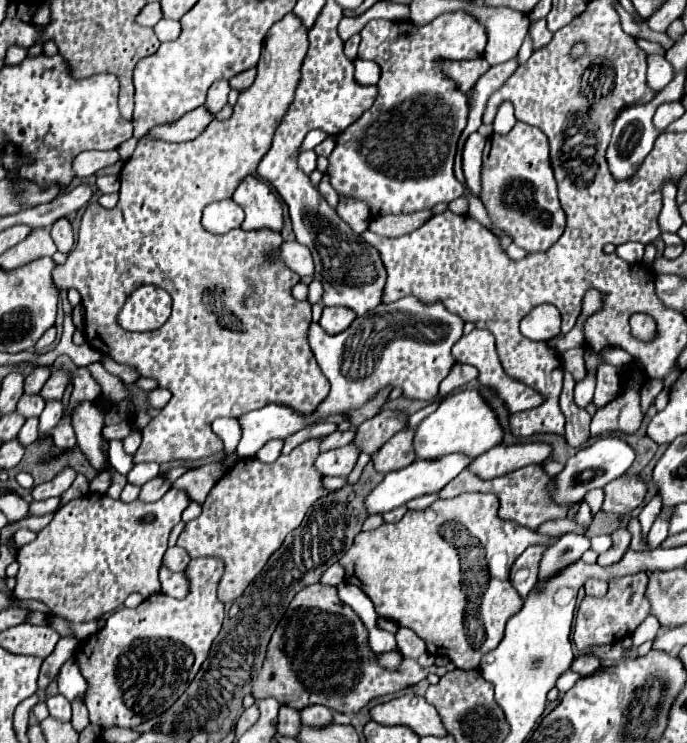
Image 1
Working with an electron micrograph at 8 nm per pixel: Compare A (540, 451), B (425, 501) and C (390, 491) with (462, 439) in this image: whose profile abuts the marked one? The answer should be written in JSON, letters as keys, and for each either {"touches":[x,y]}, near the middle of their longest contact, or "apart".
{"A":{"touches":[487,450]},"B":"apart","C":{"touches":[446,454]}}

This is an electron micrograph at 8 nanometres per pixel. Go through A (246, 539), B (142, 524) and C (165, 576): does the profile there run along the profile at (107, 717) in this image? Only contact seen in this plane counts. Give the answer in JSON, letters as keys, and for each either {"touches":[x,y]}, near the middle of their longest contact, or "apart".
{"A":{"touches":[221,576]},"B":{"touches":[114,611]},"C":{"touches":[186,593]}}

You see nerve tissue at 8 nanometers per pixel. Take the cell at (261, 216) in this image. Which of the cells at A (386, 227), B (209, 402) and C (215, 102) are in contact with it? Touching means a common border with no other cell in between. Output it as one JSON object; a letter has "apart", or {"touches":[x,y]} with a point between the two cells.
{"A":"apart","B":{"touches":[260,229]},"C":"apart"}

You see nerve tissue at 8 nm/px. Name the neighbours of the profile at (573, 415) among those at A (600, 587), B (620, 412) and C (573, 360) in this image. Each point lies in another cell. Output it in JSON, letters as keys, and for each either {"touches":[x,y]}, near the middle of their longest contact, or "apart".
{"A":"apart","B":{"touches":[589,425]},"C":{"touches":[571,373]}}

